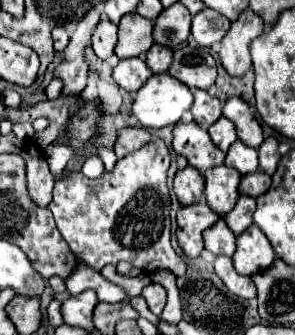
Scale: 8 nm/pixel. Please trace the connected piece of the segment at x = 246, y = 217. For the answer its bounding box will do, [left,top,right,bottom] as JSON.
[224,196,256,234]

